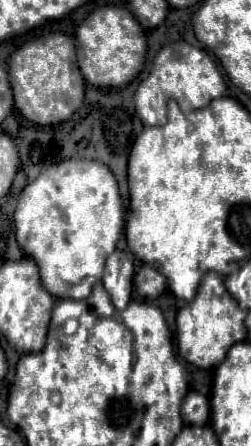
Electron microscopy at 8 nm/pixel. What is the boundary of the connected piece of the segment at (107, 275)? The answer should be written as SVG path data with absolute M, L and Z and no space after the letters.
M115 250L107 258L101 284L109 292L109 300L117 310L125 310L131 300L134 267L125 252Z

